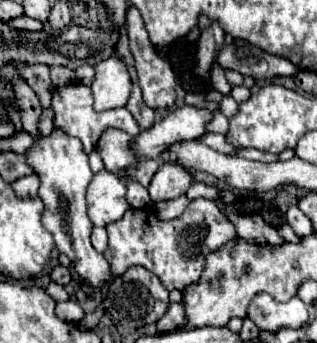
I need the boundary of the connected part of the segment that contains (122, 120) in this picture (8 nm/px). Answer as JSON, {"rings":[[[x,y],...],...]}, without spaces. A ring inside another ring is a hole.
{"rings":[[[69,83],[69,85],[63,85],[63,87],[55,87],[53,89],[53,101],[51,101],[51,111],[55,113],[55,129],[61,129],[63,133],[67,133],[69,137],[77,137],[81,143],[83,143],[83,151],[85,153],[91,153],[101,135],[107,131],[107,129],[121,129],[129,135],[139,135],[139,125],[135,123],[135,119],[131,117],[131,113],[121,107],[121,109],[111,109],[111,111],[103,111],[103,113],[97,113],[93,109],[93,94],[92,90],[81,83]]]}

